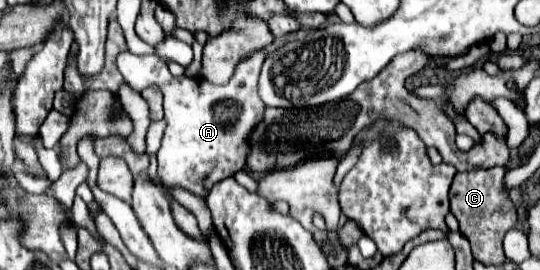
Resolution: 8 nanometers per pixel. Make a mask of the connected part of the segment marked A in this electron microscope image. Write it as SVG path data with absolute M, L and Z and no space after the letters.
M285 35L285 39L273 39L267 47L247 53L237 65L229 83L215 85L207 79L197 77L173 77L167 65L157 55L133 55L123 51L117 57L117 69L127 81L127 85L141 93L147 87L159 87L163 93L165 107L165 133L161 139L161 149L157 153L159 177L169 189L185 189L201 199L207 197L207 191L221 179L233 177L237 171L245 169L247 157L247 135L263 117L263 101L257 93L257 77L263 65L263 59L275 49L283 47L297 35Z

